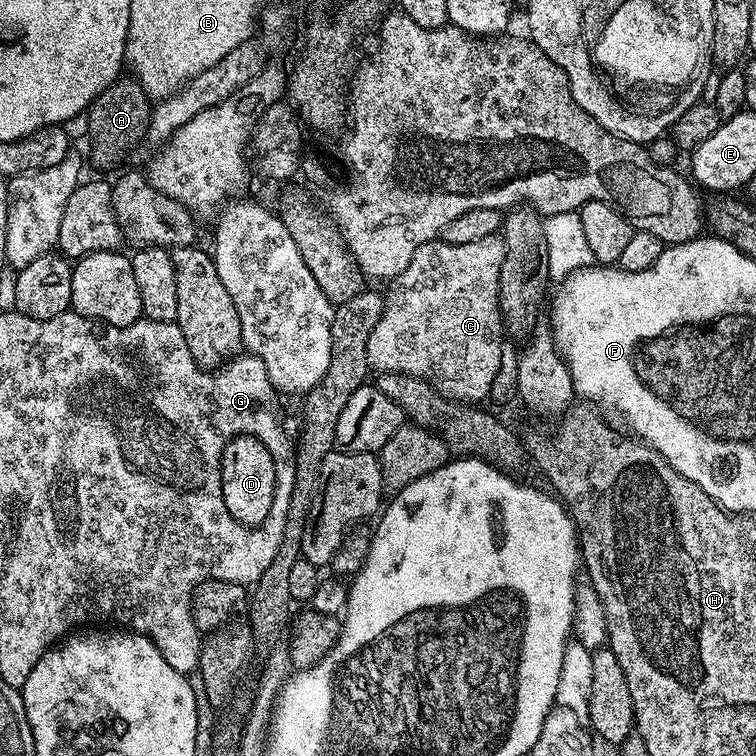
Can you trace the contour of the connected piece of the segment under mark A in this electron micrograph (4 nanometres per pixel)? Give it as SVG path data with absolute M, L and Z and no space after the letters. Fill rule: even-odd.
M117 78L112 85L93 100L87 109L88 136L92 139L92 160L100 168L112 168L127 158L140 144L140 139L150 132L153 101L140 81L135 78Z

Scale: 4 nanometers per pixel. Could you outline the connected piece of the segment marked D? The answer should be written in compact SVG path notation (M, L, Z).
M255 434L233 437L224 446L224 453L220 459L220 473L222 474L222 498L226 502L226 510L230 510L232 517L239 524L249 526L263 522L270 514L270 502L274 502L274 490L276 489L276 460L272 456L271 447L260 441Z

